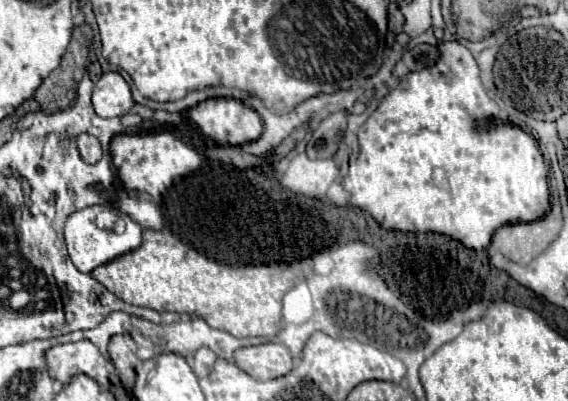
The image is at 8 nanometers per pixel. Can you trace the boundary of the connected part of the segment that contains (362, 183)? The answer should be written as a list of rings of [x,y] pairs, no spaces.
[[[443,42],[443,44],[439,44],[439,48],[441,48],[443,60],[431,68],[421,70],[421,72],[407,74],[401,80],[401,84],[393,92],[389,92],[389,96],[385,96],[381,100],[377,110],[361,126],[361,130],[359,130],[359,156],[357,156],[357,162],[353,164],[353,168],[349,168],[347,176],[343,178],[343,188],[351,194],[351,204],[355,208],[361,208],[363,212],[371,214],[383,228],[401,230],[401,232],[415,232],[415,234],[439,232],[439,234],[447,234],[447,236],[463,242],[471,250],[483,250],[489,246],[491,236],[499,226],[509,224],[509,222],[533,222],[533,220],[539,220],[547,214],[547,210],[549,210],[549,184],[547,184],[549,170],[547,170],[545,160],[539,152],[537,140],[529,132],[509,123],[490,123],[485,126],[487,120],[495,120],[495,114],[499,114],[499,106],[485,92],[481,78],[479,78],[479,66],[477,66],[473,54],[465,46],[461,46],[459,42]]]

